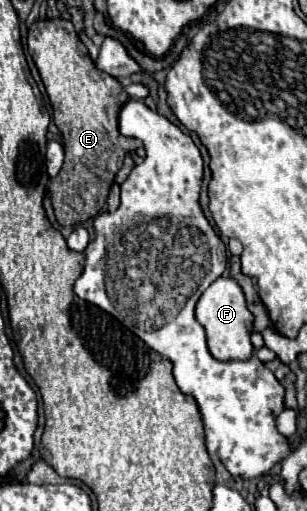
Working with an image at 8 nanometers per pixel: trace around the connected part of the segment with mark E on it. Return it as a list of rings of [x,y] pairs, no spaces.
[[[63,18],[33,22],[27,34],[27,46],[53,104],[53,120],[65,136],[65,164],[59,176],[51,180],[55,218],[59,224],[77,226],[103,210],[125,154],[143,146],[141,140],[127,138],[119,132],[119,112],[131,96],[115,76],[95,66],[73,24]]]

